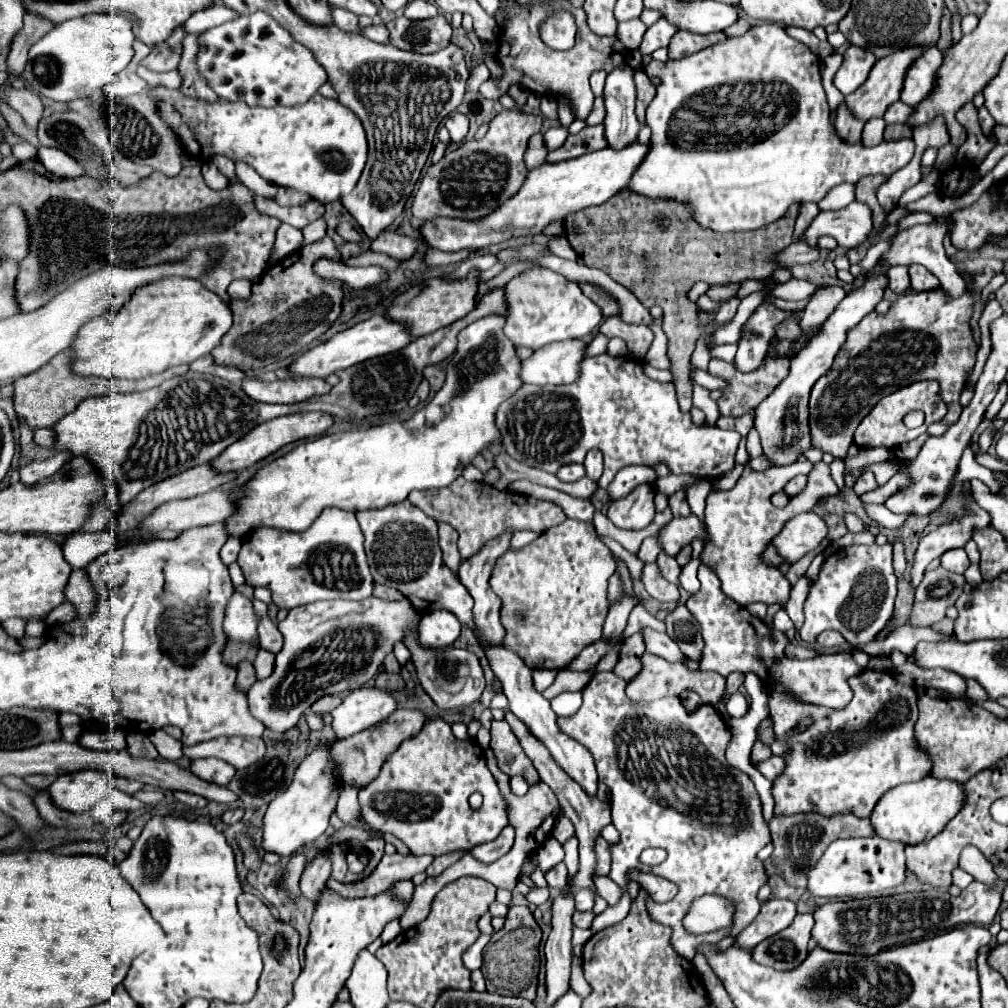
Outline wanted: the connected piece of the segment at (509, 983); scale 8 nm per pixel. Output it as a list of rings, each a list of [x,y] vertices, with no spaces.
[[[509,906],[505,926],[495,932],[483,952],[483,974],[487,980],[487,990],[505,996],[523,996],[535,1000],[539,984],[539,942],[541,928],[537,926],[531,910],[527,906]]]

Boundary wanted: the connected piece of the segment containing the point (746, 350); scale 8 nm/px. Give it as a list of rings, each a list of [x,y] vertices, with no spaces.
[[[761,304],[743,324],[743,338],[739,340],[735,368],[741,372],[757,370],[769,350],[769,342],[775,338],[775,326],[791,316],[797,318],[799,312],[785,312],[773,304]]]

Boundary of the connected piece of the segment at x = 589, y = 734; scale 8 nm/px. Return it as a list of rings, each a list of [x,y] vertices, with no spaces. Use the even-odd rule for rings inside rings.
[[[599,672],[583,690],[581,710],[573,716],[557,720],[559,730],[571,736],[573,740],[579,740],[579,744],[585,746],[595,758],[599,780],[605,782],[611,790],[613,826],[621,834],[621,842],[617,846],[611,846],[613,862],[611,862],[609,878],[621,886],[623,896],[615,906],[609,906],[605,912],[595,916],[591,930],[599,932],[601,928],[607,928],[609,924],[617,924],[627,916],[629,904],[631,904],[629,890],[627,890],[629,870],[651,872],[655,876],[661,876],[673,882],[677,886],[677,896],[665,904],[657,904],[655,900],[647,902],[649,916],[673,928],[673,936],[671,936],[673,948],[680,956],[691,961],[700,943],[717,943],[725,936],[735,938],[757,916],[761,908],[761,902],[757,900],[757,890],[767,882],[763,862],[757,860],[757,852],[771,842],[771,834],[761,812],[761,800],[755,790],[755,784],[745,772],[729,766],[725,758],[725,750],[731,740],[731,730],[725,724],[725,720],[717,714],[717,710],[713,706],[703,704],[699,706],[699,710],[689,714],[677,696],[655,700],[649,704],[635,704],[625,696],[625,686],[627,682],[617,678],[613,672]],[[649,846],[667,850],[667,860],[661,862],[659,866],[645,868],[637,858]],[[709,892],[729,896],[733,902],[737,900],[733,928],[703,934],[703,936],[685,932],[682,920],[689,904],[697,896],[703,896]]]

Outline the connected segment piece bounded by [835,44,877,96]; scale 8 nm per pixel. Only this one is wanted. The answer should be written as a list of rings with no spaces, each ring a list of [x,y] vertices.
[[[851,44],[843,54],[843,66],[835,74],[835,86],[841,90],[841,94],[847,96],[855,92],[867,80],[875,60],[877,58],[873,56],[873,52],[869,52],[869,48]]]

